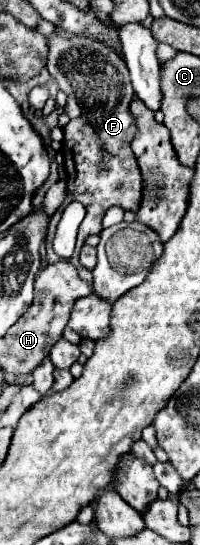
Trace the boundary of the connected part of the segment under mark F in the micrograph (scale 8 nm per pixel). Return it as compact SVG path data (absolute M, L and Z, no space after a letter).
M56 33L48 35L48 61L46 69L56 79L58 87L68 95L64 111L70 115L70 123L64 127L62 155L66 169L67 194L62 207L51 218L46 237L46 261L58 263L60 257L54 253L52 246L56 227L65 207L72 201L80 201L86 207L86 217L78 229L78 241L70 263L78 269L78 253L84 245L86 235L102 231L104 213L118 205L126 211L138 211L142 201L142 173L138 159L132 153L132 139L138 133L136 119L130 113L130 103L134 99L134 89L130 83L130 73L122 57L104 43L94 39L62 39Z

